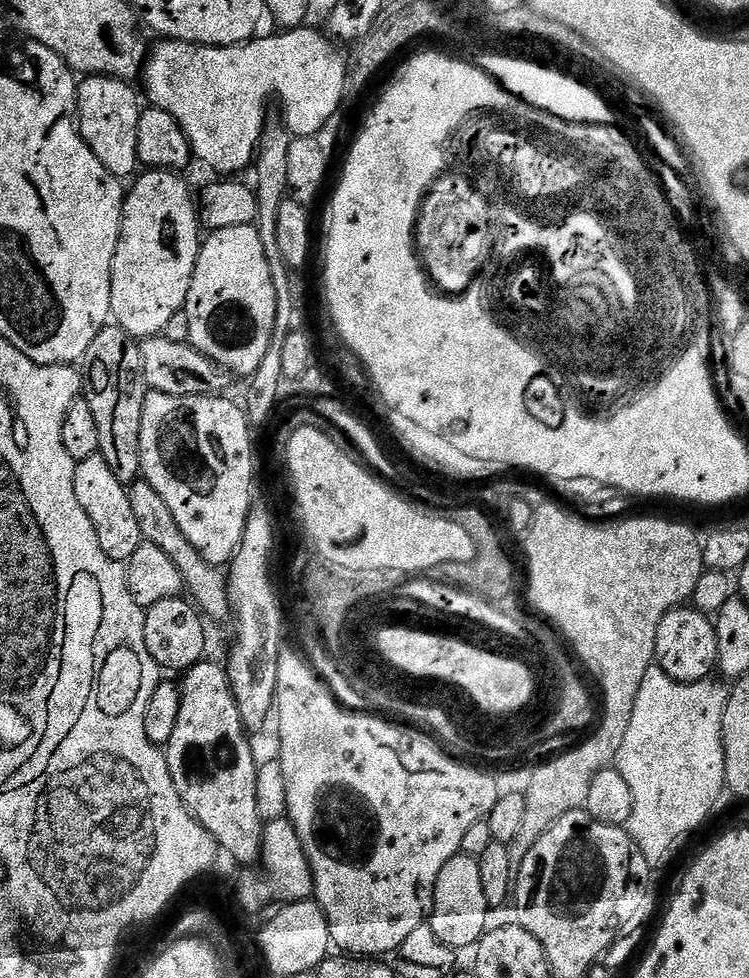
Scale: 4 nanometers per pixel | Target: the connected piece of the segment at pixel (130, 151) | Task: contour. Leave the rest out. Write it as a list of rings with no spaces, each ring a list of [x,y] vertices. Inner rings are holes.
[[[89,76],[79,81],[76,90],[76,118],[80,137],[109,176],[131,177],[140,164],[136,131],[142,104],[136,101],[136,92],[132,87],[131,83],[115,80],[113,76]]]

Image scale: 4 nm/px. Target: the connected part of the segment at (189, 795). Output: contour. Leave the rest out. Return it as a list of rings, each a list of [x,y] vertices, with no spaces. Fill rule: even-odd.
[[[201,662],[183,673],[184,684],[179,685],[181,709],[173,737],[166,745],[166,755],[170,766],[170,778],[188,808],[188,813],[215,838],[217,845],[228,856],[233,856],[240,864],[252,866],[261,859],[264,847],[265,821],[260,820],[260,787],[254,756],[251,754],[249,729],[238,714],[238,706],[232,697],[227,671],[216,664]]]

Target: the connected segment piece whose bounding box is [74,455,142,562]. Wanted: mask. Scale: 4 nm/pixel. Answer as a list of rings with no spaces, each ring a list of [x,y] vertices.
[[[102,455],[86,458],[86,462],[76,465],[74,470],[74,494],[78,494],[78,506],[86,510],[86,518],[94,526],[98,534],[98,546],[111,558],[127,562],[142,543],[138,522],[134,519],[134,509],[130,506],[130,498],[126,485],[114,478],[114,470],[106,463]]]

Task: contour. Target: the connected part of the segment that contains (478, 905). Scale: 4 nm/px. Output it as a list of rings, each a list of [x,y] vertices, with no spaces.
[[[463,854],[450,858],[446,866],[442,866],[442,874],[438,874],[438,882],[434,886],[434,906],[430,923],[434,934],[446,942],[446,946],[457,950],[471,949],[480,943],[484,933],[489,931],[488,915],[490,909],[486,902],[486,894],[482,890],[482,877],[478,870],[478,859]]]

